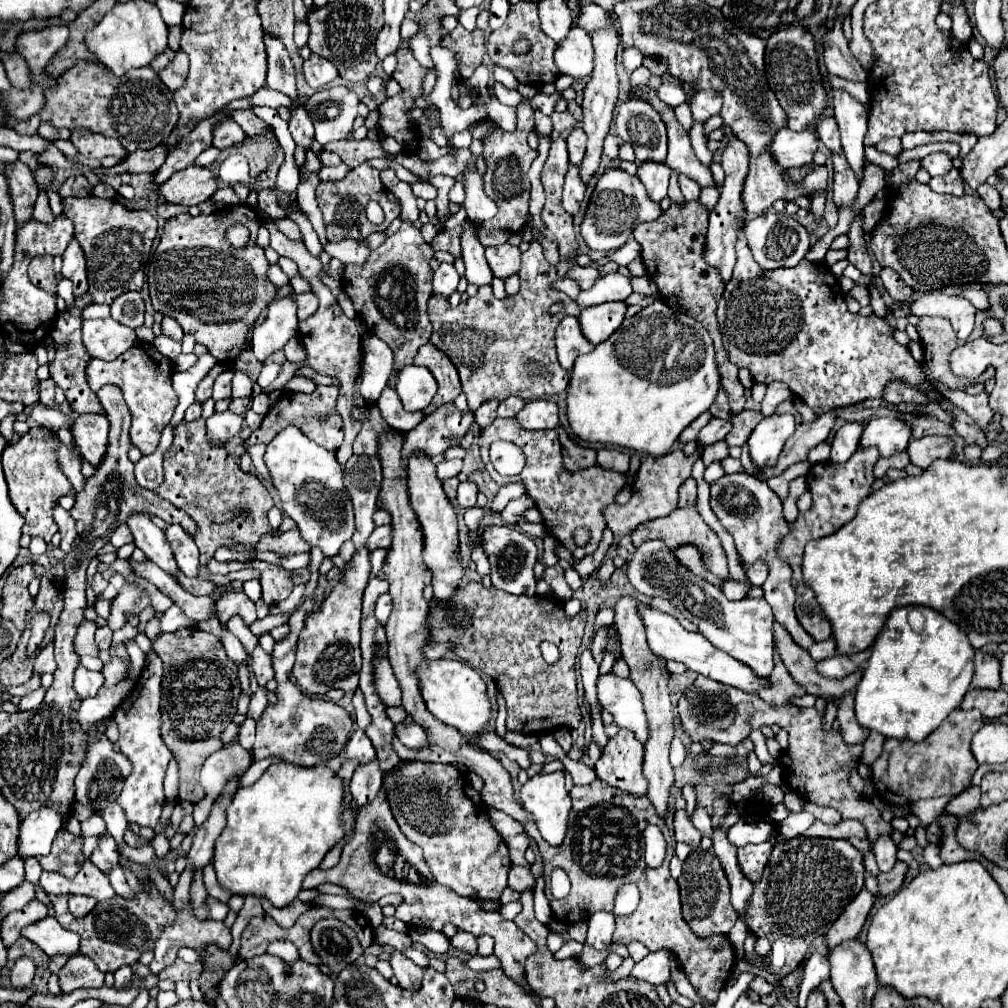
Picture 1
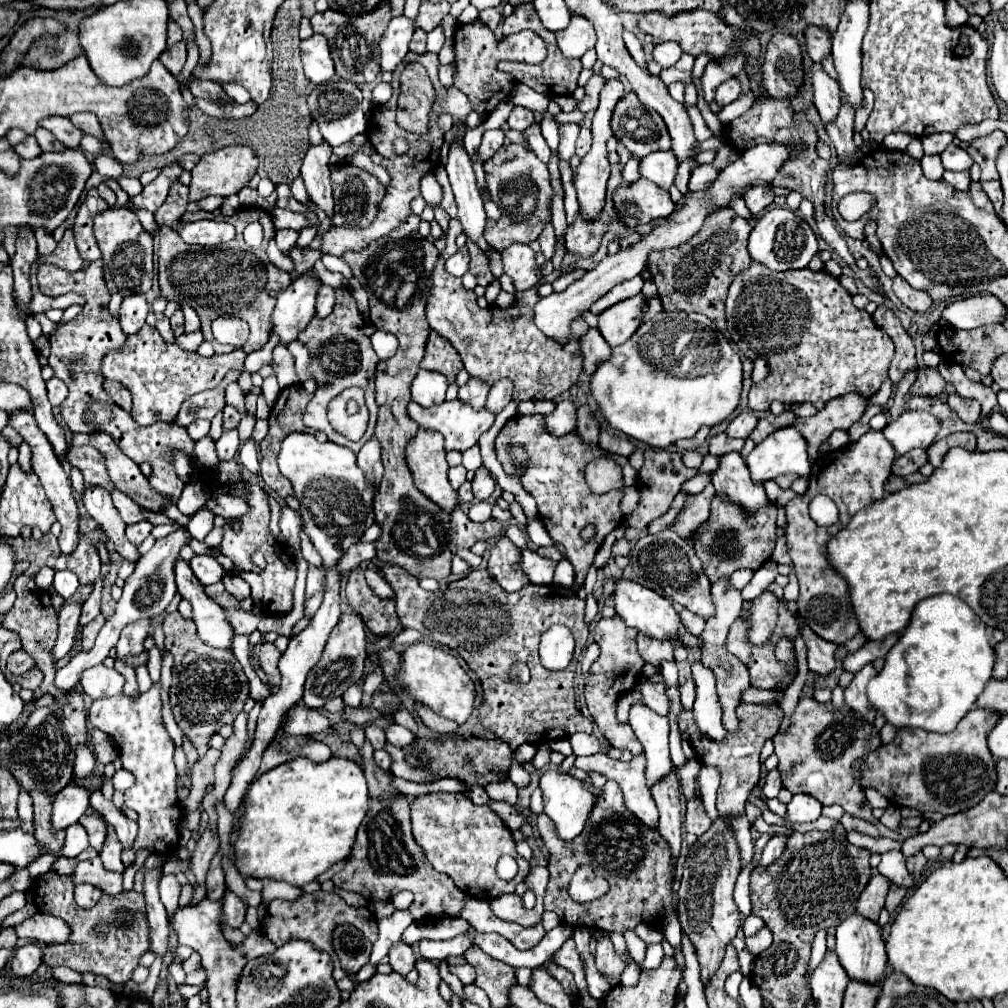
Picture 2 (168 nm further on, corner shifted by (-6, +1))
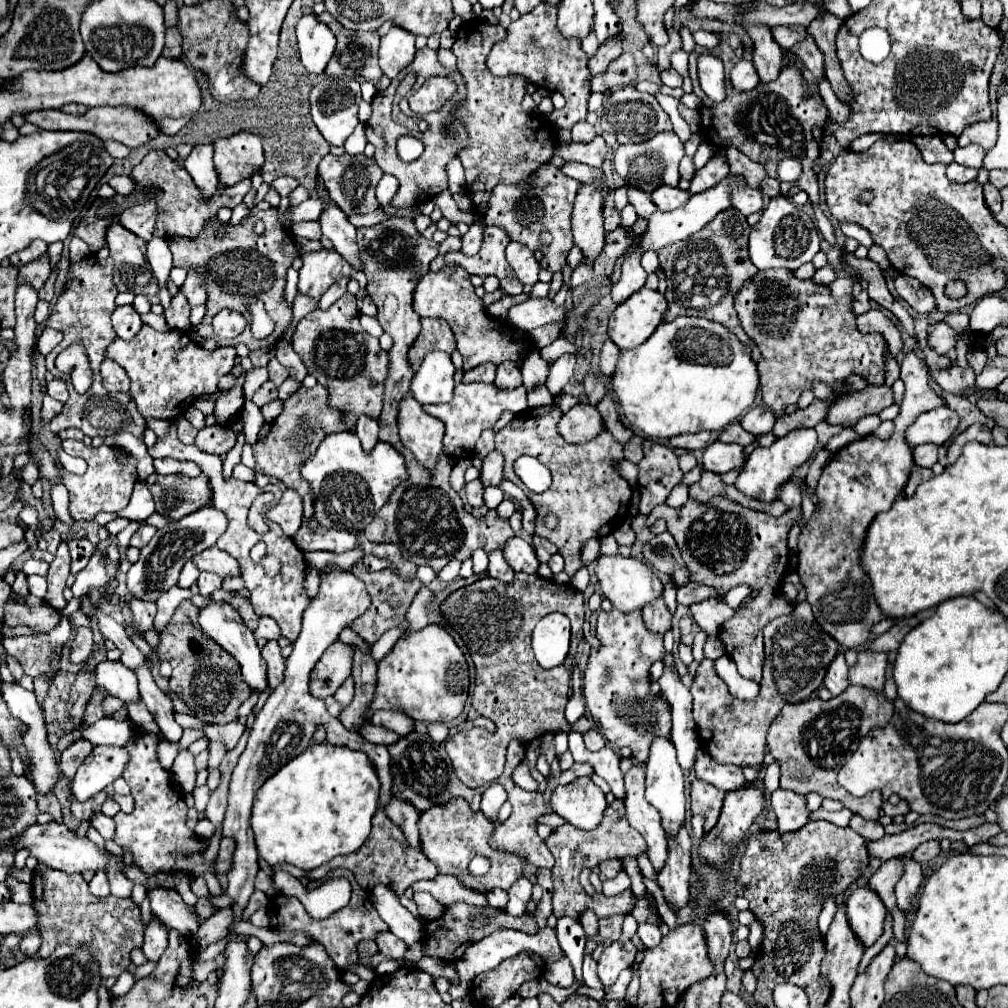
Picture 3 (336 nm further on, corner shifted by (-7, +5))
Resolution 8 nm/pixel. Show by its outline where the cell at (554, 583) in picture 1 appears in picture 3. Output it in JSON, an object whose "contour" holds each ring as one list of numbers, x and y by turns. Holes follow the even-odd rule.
{"contour":[[519,536,509,538,509,540,507,540,507,546,503,548,503,554,505,554,509,566,511,566,515,572,537,574,541,562,537,560,537,554,535,554,533,546,527,544,523,538,519,538]]}

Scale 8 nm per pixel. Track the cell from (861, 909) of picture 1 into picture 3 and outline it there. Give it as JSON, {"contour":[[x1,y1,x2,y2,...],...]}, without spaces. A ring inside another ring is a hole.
{"contour":[[895,858,895,860,883,862,881,868,869,878,871,890,883,900,883,904,889,912,895,906,895,884,901,878,901,874,903,874,903,866,901,866,899,858]]}

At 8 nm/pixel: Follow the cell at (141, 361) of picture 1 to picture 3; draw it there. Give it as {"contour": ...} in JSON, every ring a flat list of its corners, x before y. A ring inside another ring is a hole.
{"contour":[[143,326,133,340,115,338,105,350,105,358,117,362,131,378,131,396,143,418,173,420,183,416,189,406,203,394,217,392,219,378,235,366,235,348,217,348,213,352,197,348,187,332,171,330,161,334,151,326]]}

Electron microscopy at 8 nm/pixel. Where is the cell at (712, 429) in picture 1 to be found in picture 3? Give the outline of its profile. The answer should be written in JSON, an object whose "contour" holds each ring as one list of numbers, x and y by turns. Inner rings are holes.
{"contour":[[757,406,757,408,751,408,749,412,745,412,745,416,739,420,743,430,751,432,751,434,765,434,765,432,771,432,771,426,775,424,775,414,763,406]]}

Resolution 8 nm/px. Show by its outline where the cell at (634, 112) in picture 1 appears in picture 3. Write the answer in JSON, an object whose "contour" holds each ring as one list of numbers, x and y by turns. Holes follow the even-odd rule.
{"contour":[[625,86,625,88,613,90,611,96,607,98,603,106,603,116,601,116,601,128,605,132,615,134,619,144,639,144,639,142,651,140,659,132,671,130,673,126,669,116,663,112,659,102,651,94,637,92,635,86]]}

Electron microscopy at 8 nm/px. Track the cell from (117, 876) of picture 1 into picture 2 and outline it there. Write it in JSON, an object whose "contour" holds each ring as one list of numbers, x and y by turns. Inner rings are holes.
{"contour":[[108,826,108,838,104,842,104,848,100,850,100,858,102,858,102,862,104,862,104,866,108,870,124,872,124,864,120,860,120,852,122,852,122,844,118,842,118,836,114,834,114,828]]}

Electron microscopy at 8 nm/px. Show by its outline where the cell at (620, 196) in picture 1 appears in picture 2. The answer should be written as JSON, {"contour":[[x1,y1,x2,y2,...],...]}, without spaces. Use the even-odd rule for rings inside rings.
{"contour":[[644,178,630,186,622,184,614,194,614,206,630,228,656,218,668,218,676,210,676,204,670,200,668,190,662,190]]}

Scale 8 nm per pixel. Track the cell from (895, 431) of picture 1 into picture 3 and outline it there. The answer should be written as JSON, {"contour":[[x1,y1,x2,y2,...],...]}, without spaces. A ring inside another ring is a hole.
{"contour":[[939,406,935,410,923,412,917,416,917,420,905,430,905,440,911,448,919,444,945,444,949,436,959,426,959,416,947,408]]}

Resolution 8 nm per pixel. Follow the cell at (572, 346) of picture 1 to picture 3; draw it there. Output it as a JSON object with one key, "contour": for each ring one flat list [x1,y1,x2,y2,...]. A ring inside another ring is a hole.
{"contour":[[605,340,603,348,601,348,601,354,599,354,601,374,611,376,613,370,615,370,615,362,617,362,617,360,619,360,619,348,617,348,611,340]]}

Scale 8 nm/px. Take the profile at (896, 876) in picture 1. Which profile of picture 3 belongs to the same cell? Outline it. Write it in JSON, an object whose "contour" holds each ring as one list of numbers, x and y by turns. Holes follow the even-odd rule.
{"contour":[[923,842,923,846,919,846,911,856,913,856,915,862,925,864,931,858,935,858,937,854,939,854,939,842]]}

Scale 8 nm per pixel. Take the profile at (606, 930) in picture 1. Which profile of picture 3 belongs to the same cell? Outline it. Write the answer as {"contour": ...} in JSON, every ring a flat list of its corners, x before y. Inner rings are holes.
{"contour":[[619,940,601,952,601,956,599,956,599,980,603,982,605,988,615,984,621,970,633,966,635,954,637,954,637,948,633,946,633,942,619,942]]}

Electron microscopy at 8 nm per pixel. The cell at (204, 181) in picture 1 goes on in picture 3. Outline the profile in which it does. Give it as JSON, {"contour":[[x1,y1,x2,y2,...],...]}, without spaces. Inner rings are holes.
{"contour":[[235,134,213,142,215,170,223,186,251,178,263,166,263,148,257,134]]}

